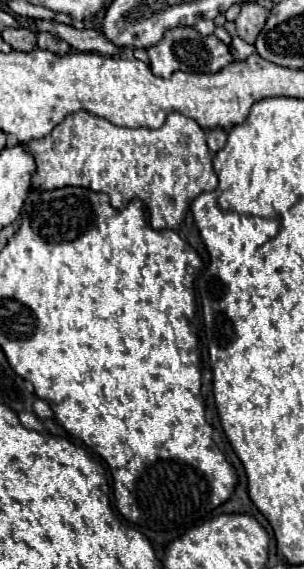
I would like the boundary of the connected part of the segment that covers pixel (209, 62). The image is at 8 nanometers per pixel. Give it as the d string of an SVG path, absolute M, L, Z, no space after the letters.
M178 26L178 28L166 30L162 40L158 44L150 46L146 52L150 56L152 72L162 78L168 78L176 70L196 72L196 74L212 74L212 72L222 70L222 66L226 66L234 60L230 54L230 48L222 40L218 40L214 34L202 38L194 26Z

